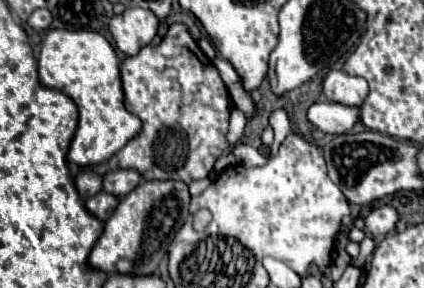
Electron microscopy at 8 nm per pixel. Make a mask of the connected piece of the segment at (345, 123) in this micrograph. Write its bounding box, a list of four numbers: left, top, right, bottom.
[307,103,357,135]

